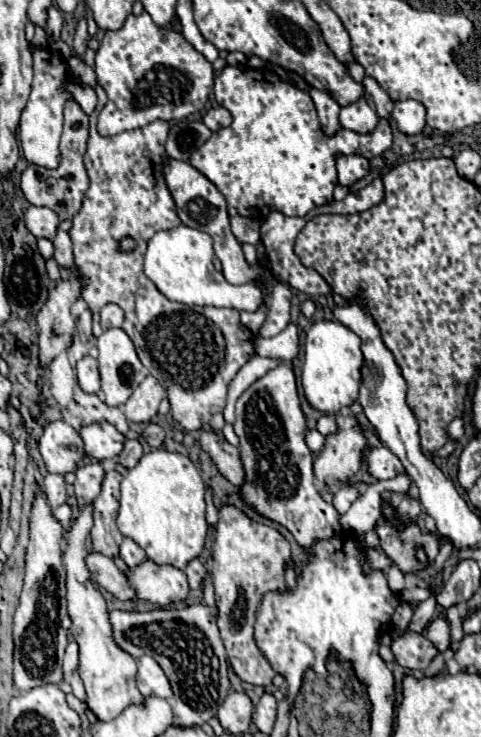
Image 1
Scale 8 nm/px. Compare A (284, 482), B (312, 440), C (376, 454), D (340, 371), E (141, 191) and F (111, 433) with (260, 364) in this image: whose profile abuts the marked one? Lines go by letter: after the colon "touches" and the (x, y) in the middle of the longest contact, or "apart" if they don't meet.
A: touches (247, 388)
B: apart
C: apart
D: apart
E: touches (232, 379)
F: apart

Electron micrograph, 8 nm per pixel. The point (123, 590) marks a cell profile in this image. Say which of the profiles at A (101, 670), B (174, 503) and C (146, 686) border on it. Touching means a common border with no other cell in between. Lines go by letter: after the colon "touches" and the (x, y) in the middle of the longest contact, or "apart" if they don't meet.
A: touches (89, 571)
B: apart
C: apart

